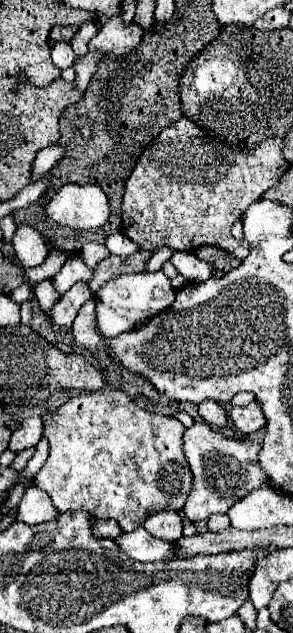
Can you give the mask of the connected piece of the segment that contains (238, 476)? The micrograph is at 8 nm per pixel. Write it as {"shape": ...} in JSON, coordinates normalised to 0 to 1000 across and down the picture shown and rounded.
{"shape":[[[666,668],[659,675],[631,678],[631,722],[638,731],[659,744],[659,769],[645,776],[645,788],[631,795],[631,814],[645,817],[645,823],[686,823],[686,820],[713,820],[727,810],[775,810],[782,801],[795,795],[809,795],[809,788],[836,785],[850,776],[870,776],[884,769],[918,766],[911,763],[911,750],[884,735],[884,712],[891,712],[891,700],[863,700],[863,697],[809,697],[809,694],[775,694],[754,684],[734,684],[713,678],[713,671],[700,668]]]}

